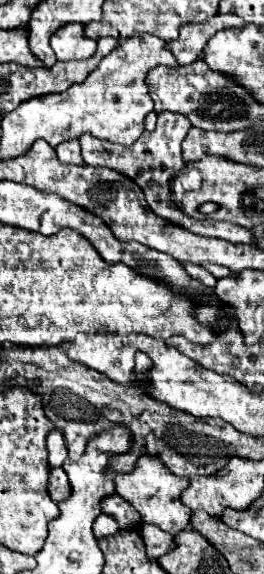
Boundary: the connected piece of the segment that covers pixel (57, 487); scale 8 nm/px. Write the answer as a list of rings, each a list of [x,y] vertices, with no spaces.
[[[51,468],[51,472],[49,472],[49,496],[53,496],[55,502],[61,502],[69,494],[71,494],[71,486],[69,486],[67,474],[61,468]]]

